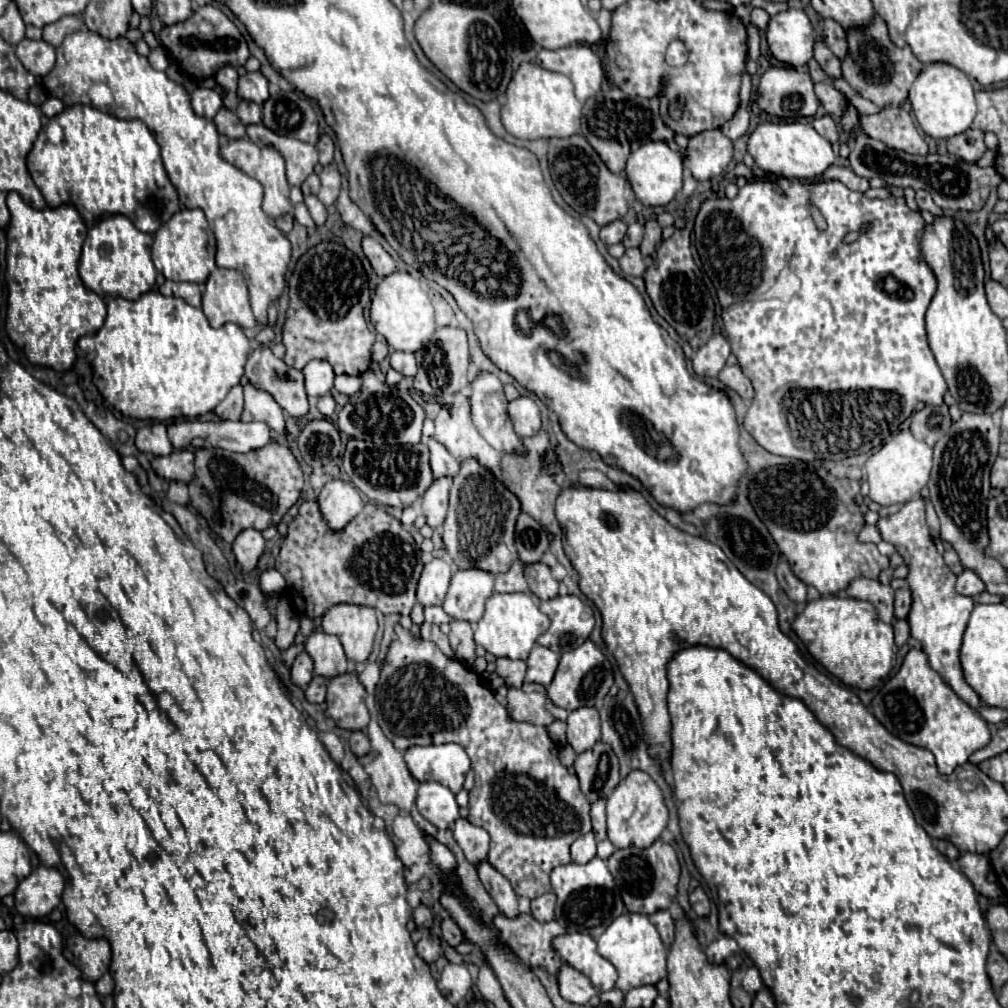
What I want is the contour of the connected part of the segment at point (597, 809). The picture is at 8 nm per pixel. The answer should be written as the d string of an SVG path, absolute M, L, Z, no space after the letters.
M606 798L596 800L590 808L590 818L592 818L592 832L596 840L606 840Z

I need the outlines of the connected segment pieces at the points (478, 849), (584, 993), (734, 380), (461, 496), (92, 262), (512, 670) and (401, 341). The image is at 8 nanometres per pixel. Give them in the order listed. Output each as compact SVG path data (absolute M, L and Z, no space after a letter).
M458 818L456 824L454 824L454 840L458 842L464 856L472 864L478 864L478 862L486 860L490 836L484 828L478 828L478 826L470 824L466 818Z
M562 964L558 984L560 984L560 996L572 1004L588 1004L598 994L598 990L590 984L590 980L568 964Z
M738 364L734 366L724 366L720 376L718 376L720 382L724 382L728 388L732 388L734 392L738 392L742 396L742 400L750 402L754 398L754 390L752 390L752 384L750 380L744 376L744 372L740 370Z
M476 458L462 462L450 488L448 516L442 524L442 540L458 568L482 568L492 574L506 572L518 558L514 546L514 524L520 500Z
M108 216L88 230L80 258L82 282L98 296L122 296L126 300L138 300L156 282L156 268L152 264L154 238L140 232L126 216Z
M498 658L496 660L498 674L504 678L506 686L520 688L526 676L526 662L524 660L510 660L510 658Z
M392 272L378 282L372 298L370 322L376 332L388 340L388 346L400 352L416 352L434 334L434 310L430 298L420 282L408 272Z

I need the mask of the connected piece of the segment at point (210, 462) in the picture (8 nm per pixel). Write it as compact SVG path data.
M270 440L264 448L248 454L220 448L200 448L196 450L196 474L188 484L192 508L200 512L208 526L230 544L236 540L238 532L246 528L262 532L268 526L278 524L298 502L302 486L302 468L292 450L280 440Z

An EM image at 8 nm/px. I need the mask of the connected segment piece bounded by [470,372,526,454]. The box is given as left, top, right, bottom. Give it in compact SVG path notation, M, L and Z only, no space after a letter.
M480 372L476 376L476 380L472 382L470 402L472 402L472 420L474 420L476 428L478 428L478 432L484 436L484 440L492 448L496 448L500 452L506 452L506 454L526 454L526 446L524 446L522 438L514 432L514 428L510 424L508 400L504 396L504 386L498 380L498 376L488 374L488 372Z

